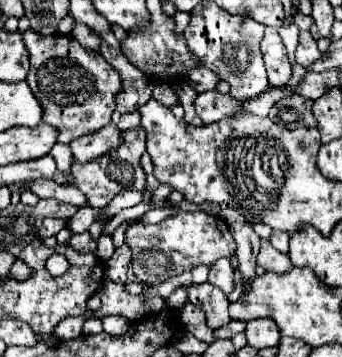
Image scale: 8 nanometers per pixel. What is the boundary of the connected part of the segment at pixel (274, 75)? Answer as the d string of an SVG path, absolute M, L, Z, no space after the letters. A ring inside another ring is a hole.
M266 29L260 51L266 63L270 85L286 85L292 77L292 67L286 55L286 47L276 29Z

